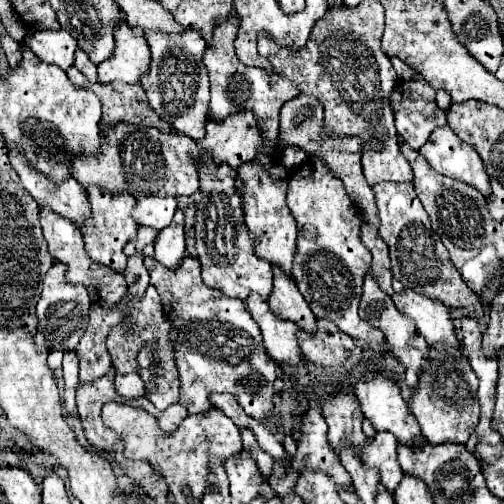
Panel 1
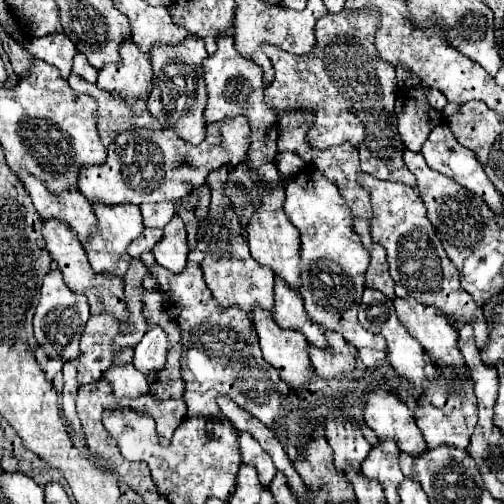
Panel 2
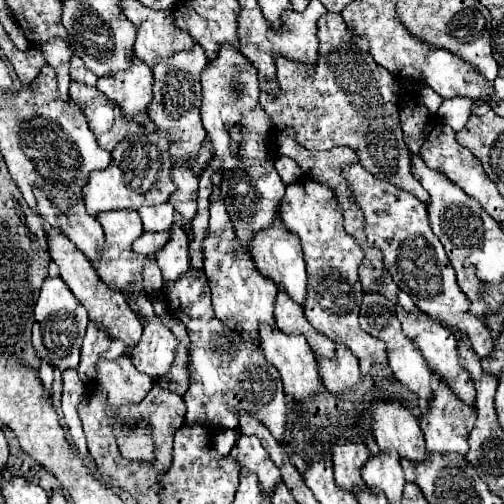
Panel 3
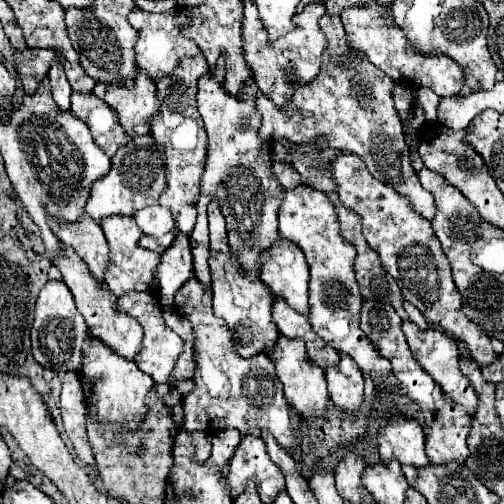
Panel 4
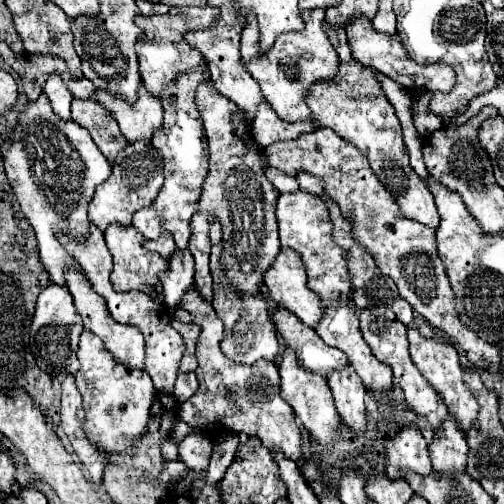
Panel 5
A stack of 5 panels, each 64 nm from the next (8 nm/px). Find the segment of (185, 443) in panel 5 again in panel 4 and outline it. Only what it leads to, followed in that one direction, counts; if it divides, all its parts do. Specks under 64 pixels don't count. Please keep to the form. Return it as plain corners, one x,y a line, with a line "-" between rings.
196,430
196,432
190,432
190,438
192,438
192,444
194,444
194,462
204,464
210,458
210,450
212,450
210,436
206,432

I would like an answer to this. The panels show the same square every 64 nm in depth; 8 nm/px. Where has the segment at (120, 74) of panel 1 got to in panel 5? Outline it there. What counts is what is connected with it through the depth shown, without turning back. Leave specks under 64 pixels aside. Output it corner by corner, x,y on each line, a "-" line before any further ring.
140,86
140,100
132,106
118,96
108,96
108,92
96,92
96,100
116,118
120,132
130,144
150,142
152,134
162,130
162,102
148,96
144,86

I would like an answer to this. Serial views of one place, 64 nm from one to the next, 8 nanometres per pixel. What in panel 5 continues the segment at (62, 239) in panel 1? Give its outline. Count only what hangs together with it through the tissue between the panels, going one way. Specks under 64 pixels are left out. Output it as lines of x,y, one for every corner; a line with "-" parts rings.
66,272
66,288
70,290
70,294
74,298
74,306
76,306
78,314
82,316
84,326
90,332
94,332
104,342
104,348
112,354
112,358
118,364
124,364
128,368
144,370
144,358
146,358
146,354
144,354
144,338
140,336
140,330
138,328
128,328
124,324
116,324
110,318
110,312
106,308
104,298
100,298
96,292
92,292
92,286
88,284
88,278
84,276
84,272

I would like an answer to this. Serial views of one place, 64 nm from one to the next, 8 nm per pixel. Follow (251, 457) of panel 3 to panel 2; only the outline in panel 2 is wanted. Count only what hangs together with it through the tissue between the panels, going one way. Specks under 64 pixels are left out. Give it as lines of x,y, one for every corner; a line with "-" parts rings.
240,434
240,456
242,456
242,462
244,464
250,464
258,470
258,476
260,476
260,484
264,488
268,488
268,484
272,482
272,478
276,476
276,466
272,462
272,458
262,450
262,446
258,444
256,438
252,438
250,434

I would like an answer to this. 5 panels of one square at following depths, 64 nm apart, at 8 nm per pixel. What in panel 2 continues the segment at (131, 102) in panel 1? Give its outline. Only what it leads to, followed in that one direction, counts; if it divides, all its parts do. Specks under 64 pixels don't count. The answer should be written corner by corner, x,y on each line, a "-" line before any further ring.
70,74
68,84
74,92
88,94
96,100
96,104
98,104
98,108
96,108
96,130
98,130
98,136
100,136
104,146
110,146
118,134
130,130
132,128
130,116
142,116
140,110
144,110
142,106
146,106
144,100
140,104
128,106
128,104
124,104
124,100
120,100
120,96
104,92
96,86
88,84
86,80
80,80
80,76
76,76
76,74

